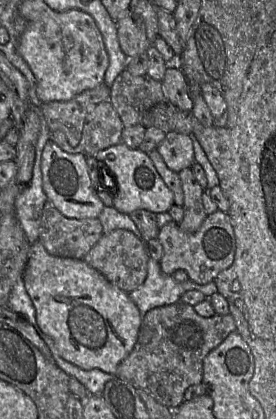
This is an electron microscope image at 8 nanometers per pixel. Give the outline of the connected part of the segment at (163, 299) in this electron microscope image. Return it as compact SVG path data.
M150 258L144 283L128 295L143 316L153 308L180 302L181 296L192 290L203 293L206 299L218 293L214 281L206 285L194 283L189 279L178 282L172 276L163 273L159 263Z

